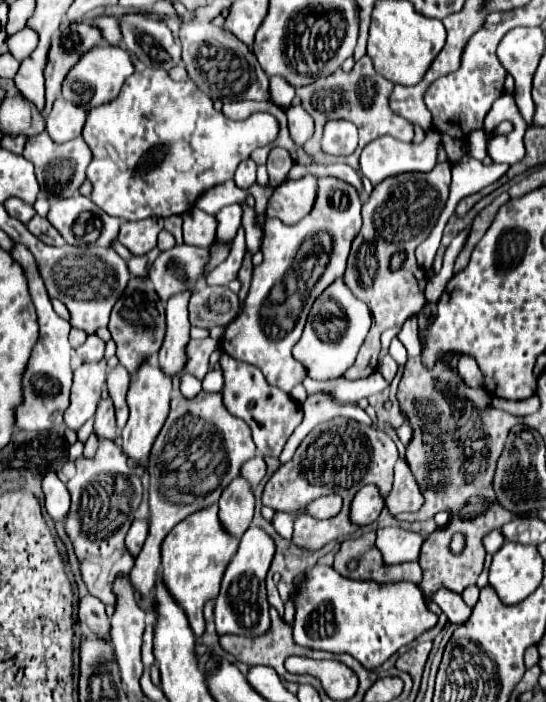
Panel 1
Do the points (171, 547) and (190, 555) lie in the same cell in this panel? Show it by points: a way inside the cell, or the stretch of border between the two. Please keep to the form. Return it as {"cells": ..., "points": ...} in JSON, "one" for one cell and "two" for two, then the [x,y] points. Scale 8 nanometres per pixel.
{"cells":"one","points":[[181,550]]}

